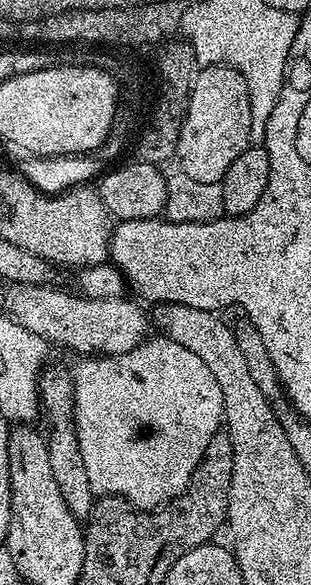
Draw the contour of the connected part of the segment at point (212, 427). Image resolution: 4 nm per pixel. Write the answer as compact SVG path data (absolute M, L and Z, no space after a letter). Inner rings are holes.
M163 334L154 336L146 338L137 348L121 356L89 355L87 358L81 359L84 361L77 366L76 372L71 373L78 450L82 452L82 466L86 466L86 474L90 477L93 493L97 497L121 496L132 507L145 510L169 504L170 501L184 493L194 470L200 465L200 460L206 454L206 446L210 446L210 438L216 432L221 431L224 419L222 390L218 390L218 378L214 378L214 374L210 374L206 362L202 362L202 358L198 358L198 354L190 354L190 350L186 350L186 346L178 346L178 342L168 339L167 336Z

